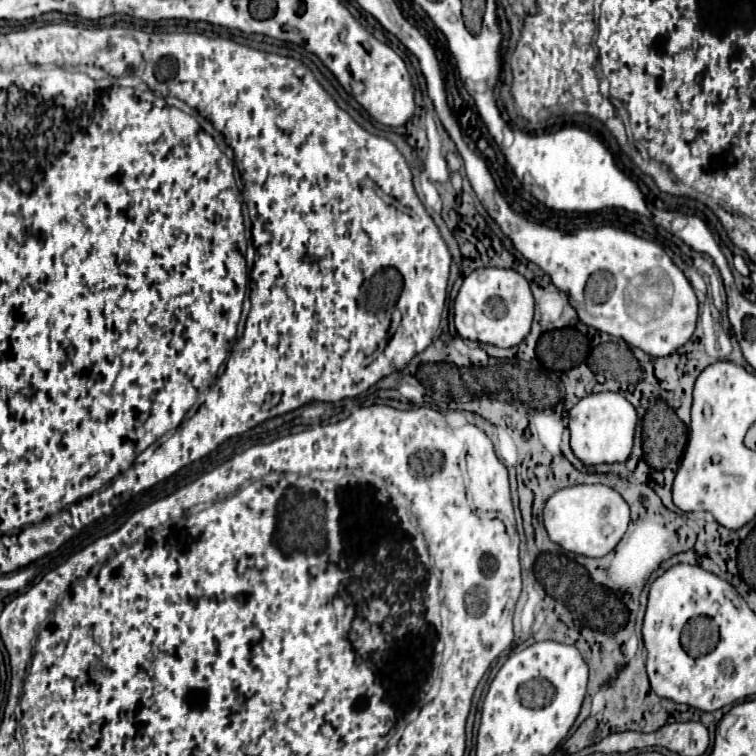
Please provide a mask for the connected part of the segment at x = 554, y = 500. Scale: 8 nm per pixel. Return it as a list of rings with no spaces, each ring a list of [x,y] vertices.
[[[575,485],[555,491],[543,509],[543,525],[553,543],[561,545],[565,551],[585,555],[585,557],[603,557],[607,555],[619,539],[625,535],[629,525],[629,505],[625,499],[607,485]]]

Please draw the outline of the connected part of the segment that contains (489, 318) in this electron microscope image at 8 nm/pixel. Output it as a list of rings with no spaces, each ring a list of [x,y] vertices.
[[[481,267],[465,277],[459,295],[455,297],[455,329],[459,337],[495,345],[515,347],[531,331],[533,293],[523,275],[513,269]]]

